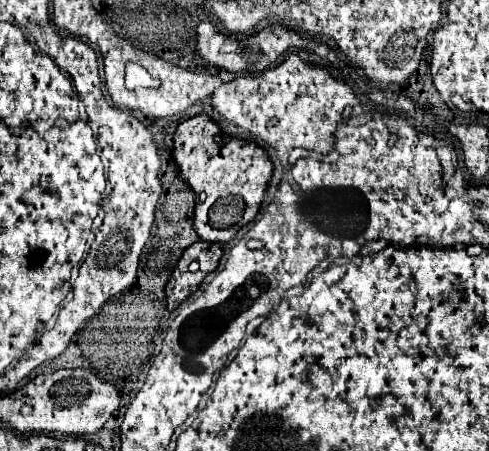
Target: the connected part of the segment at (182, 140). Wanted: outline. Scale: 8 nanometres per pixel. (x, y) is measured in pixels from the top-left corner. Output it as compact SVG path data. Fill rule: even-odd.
M195 115L177 125L173 137L173 161L179 169L179 175L191 185L199 185L199 203L195 205L193 229L203 241L229 243L235 233L249 223L263 201L267 181L271 177L273 165L267 153L255 143L247 143L241 139L227 139L223 145L215 141L217 123L207 115ZM217 207L217 225L211 225L211 211Z

